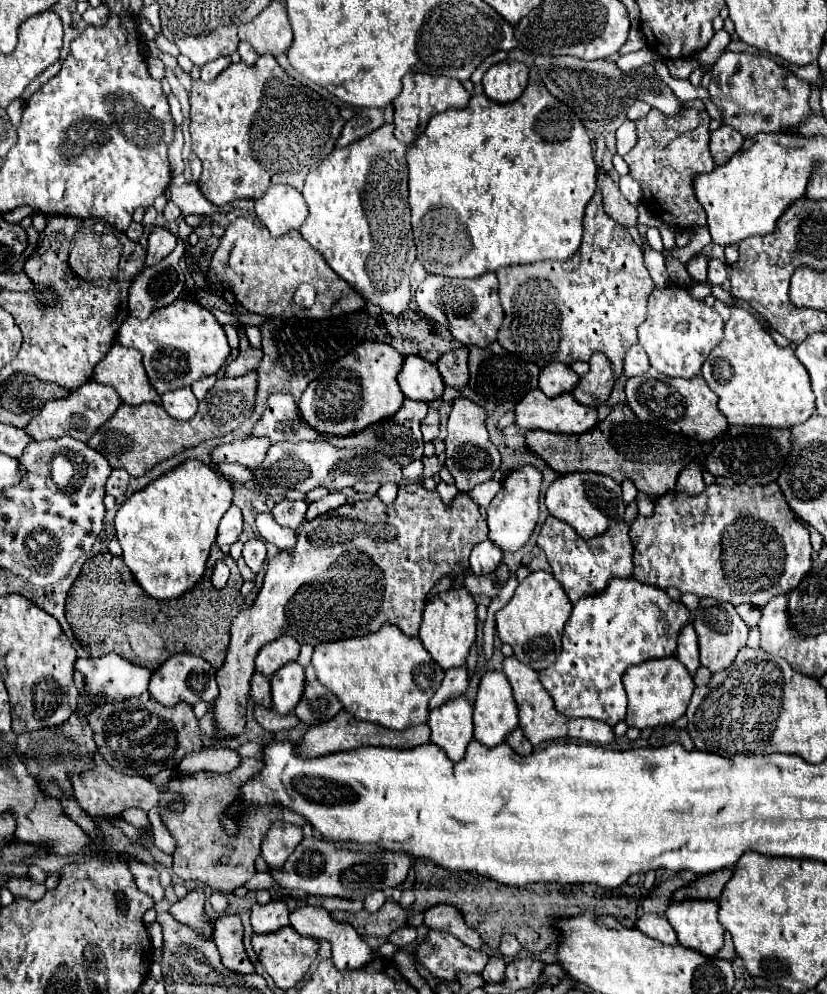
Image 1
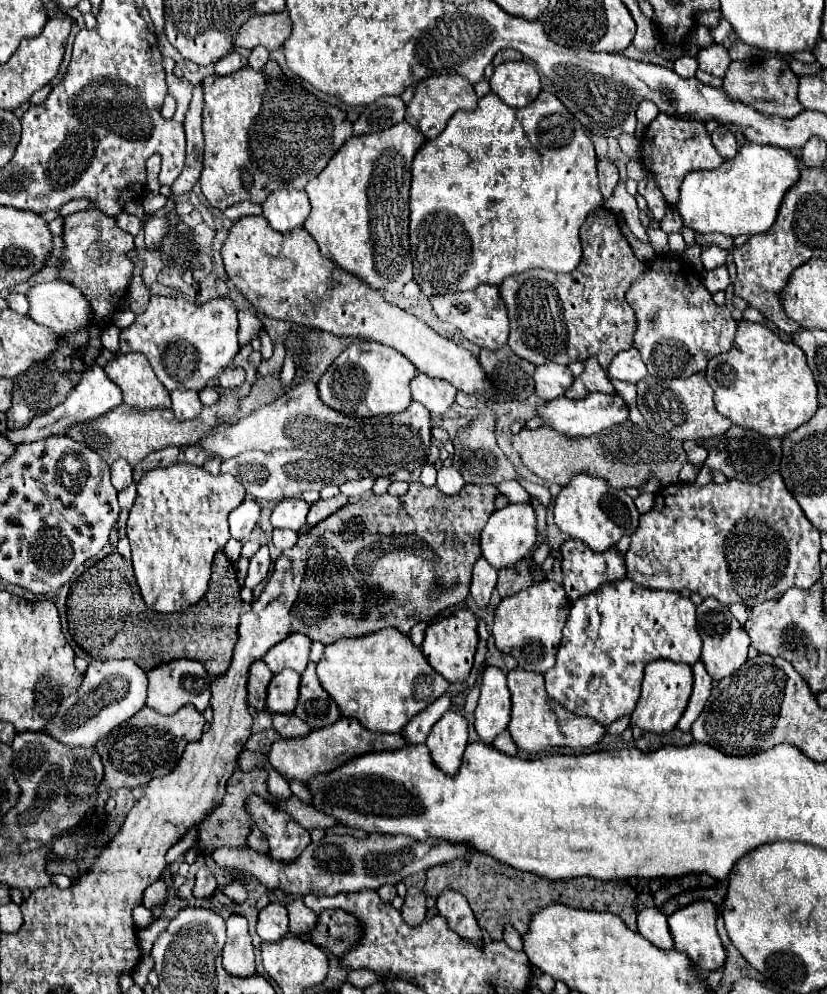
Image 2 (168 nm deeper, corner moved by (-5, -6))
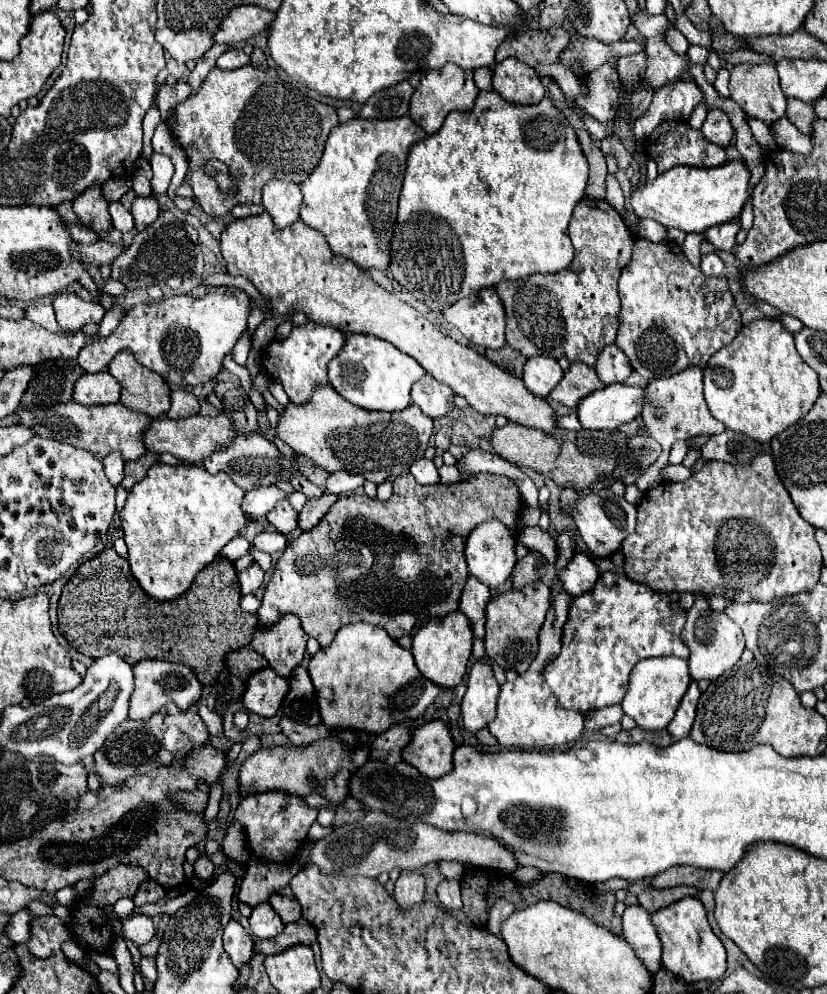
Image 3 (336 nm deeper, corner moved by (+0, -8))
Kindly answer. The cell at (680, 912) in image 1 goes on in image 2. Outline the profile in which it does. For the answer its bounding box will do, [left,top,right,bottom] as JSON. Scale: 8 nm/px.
[667,902,727,974]

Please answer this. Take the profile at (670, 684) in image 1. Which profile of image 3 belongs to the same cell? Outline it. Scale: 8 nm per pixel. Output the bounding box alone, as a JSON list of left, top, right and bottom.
[622,658,690,730]

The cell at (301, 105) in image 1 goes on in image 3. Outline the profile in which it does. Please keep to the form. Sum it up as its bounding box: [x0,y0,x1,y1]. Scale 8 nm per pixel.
[170,64,338,218]

